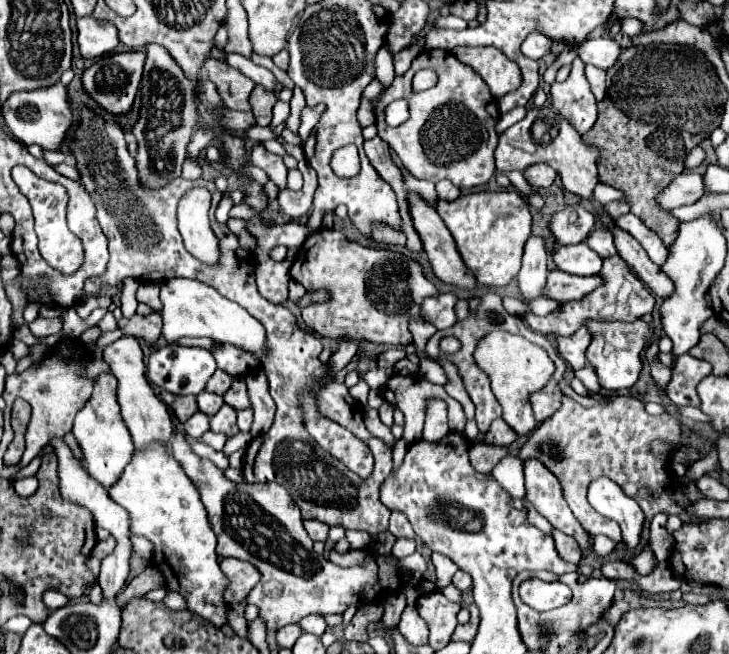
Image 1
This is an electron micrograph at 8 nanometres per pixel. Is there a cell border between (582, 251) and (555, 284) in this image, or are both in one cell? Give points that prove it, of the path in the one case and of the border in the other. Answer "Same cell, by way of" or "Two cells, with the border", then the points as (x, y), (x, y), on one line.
Two cells, with the border (555, 268), (561, 269), (563, 272), (571, 273), (575, 276), (590, 276), (598, 274)

